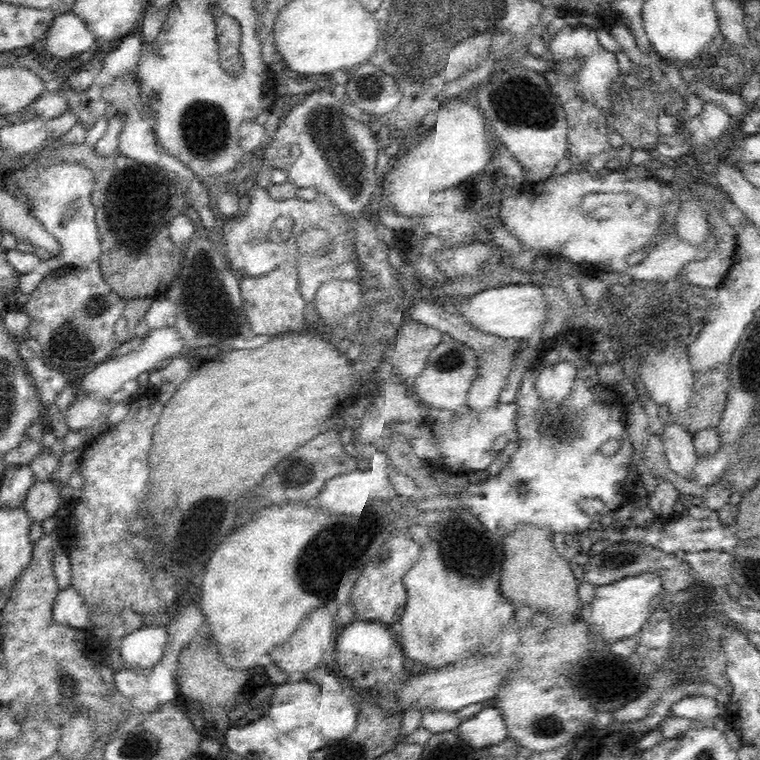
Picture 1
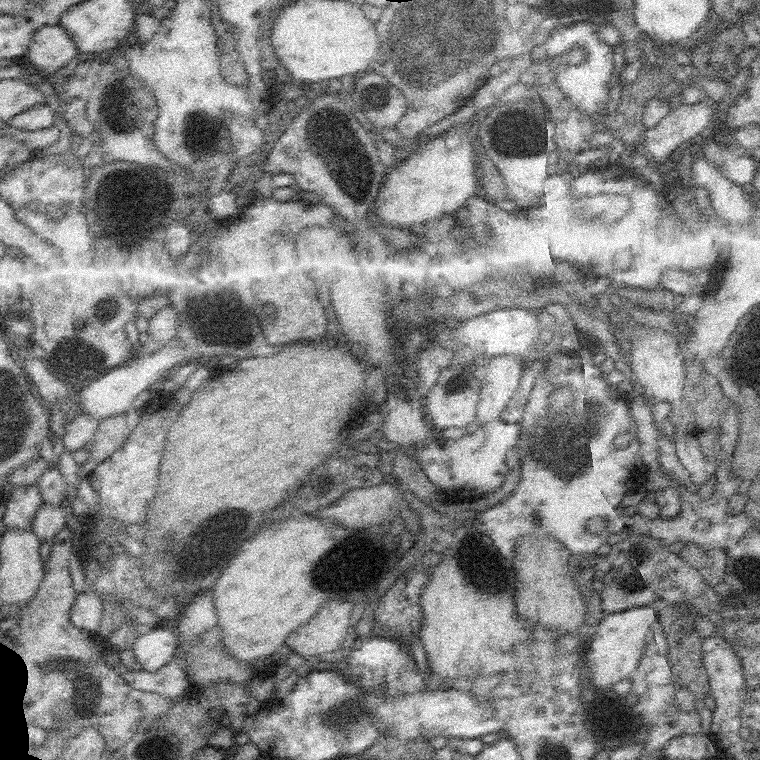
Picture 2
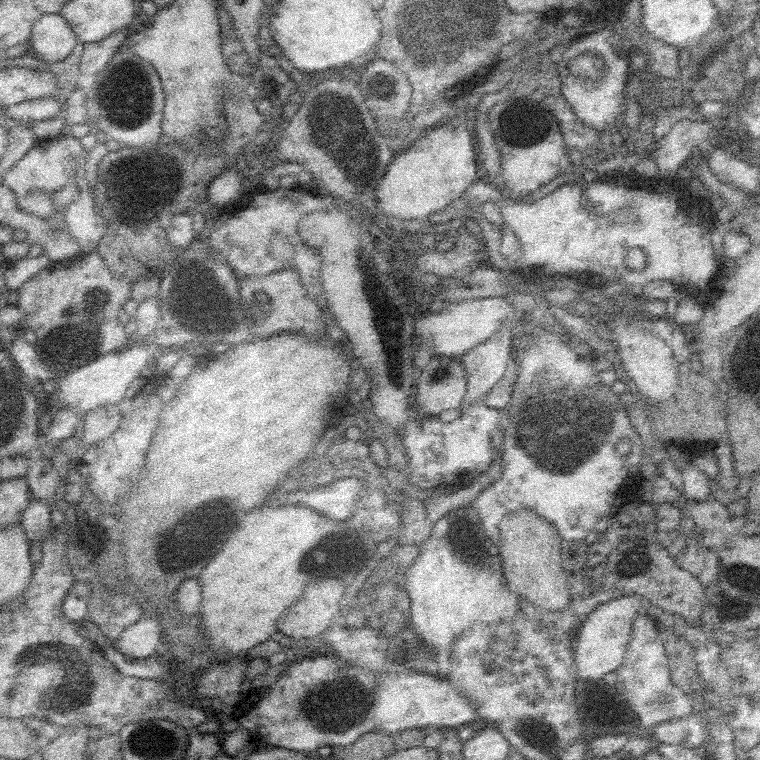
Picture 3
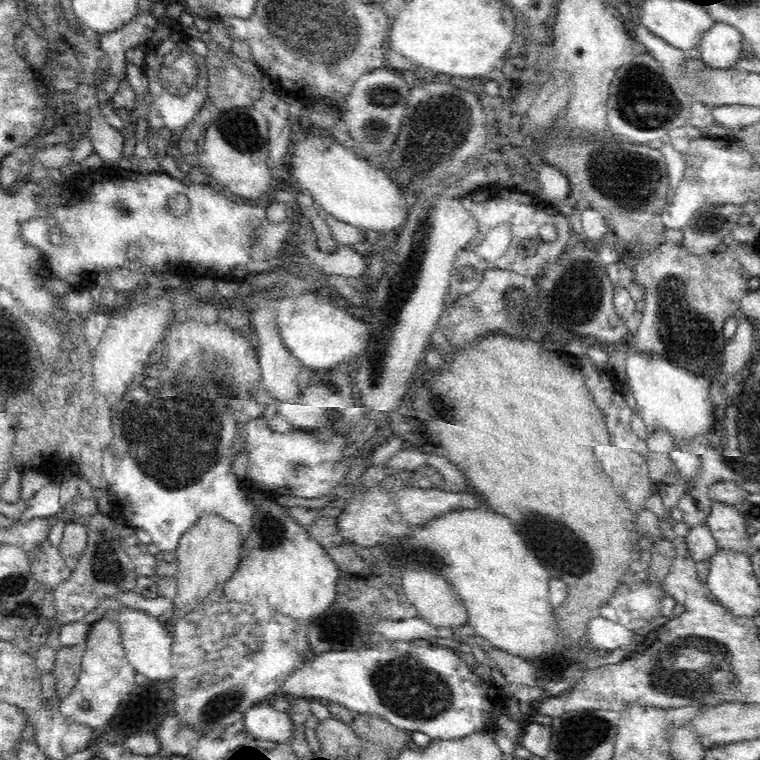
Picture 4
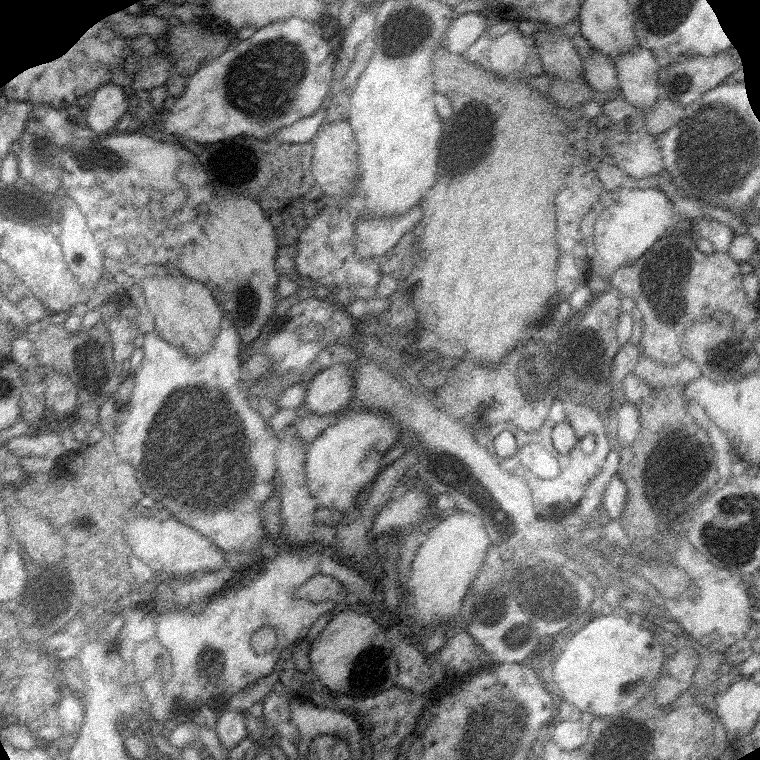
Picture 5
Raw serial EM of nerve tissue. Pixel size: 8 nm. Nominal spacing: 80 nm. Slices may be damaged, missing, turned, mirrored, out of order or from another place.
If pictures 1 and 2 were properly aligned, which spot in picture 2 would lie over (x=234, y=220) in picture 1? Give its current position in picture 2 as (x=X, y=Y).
(x=233, y=223)

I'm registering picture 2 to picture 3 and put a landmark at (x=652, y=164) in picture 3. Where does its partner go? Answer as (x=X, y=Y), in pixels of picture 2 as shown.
(x=641, y=152)

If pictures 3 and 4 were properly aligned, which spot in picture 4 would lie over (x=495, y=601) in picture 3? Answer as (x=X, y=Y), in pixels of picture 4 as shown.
(x=247, y=595)

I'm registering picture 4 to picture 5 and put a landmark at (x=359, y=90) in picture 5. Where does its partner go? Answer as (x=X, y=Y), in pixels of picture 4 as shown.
(x=490, y=638)

